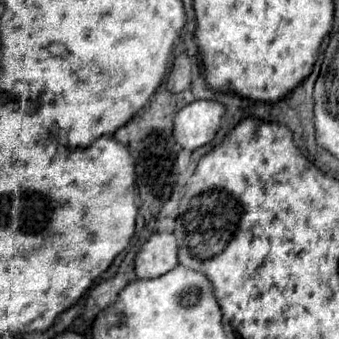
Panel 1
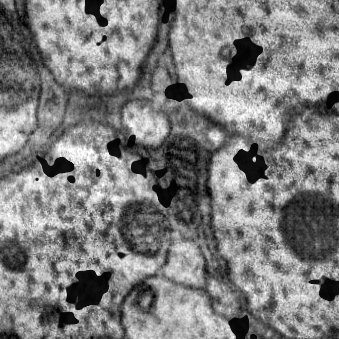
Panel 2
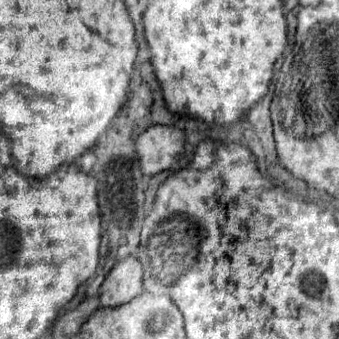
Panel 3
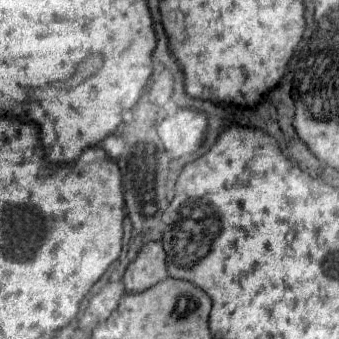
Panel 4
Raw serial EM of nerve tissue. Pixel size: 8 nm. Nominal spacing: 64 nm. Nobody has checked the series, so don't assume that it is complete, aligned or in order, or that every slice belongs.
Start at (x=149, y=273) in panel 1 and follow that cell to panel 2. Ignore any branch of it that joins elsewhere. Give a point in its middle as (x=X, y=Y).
(x=185, y=266)

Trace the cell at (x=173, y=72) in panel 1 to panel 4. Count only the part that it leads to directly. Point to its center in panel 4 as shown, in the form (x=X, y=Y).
(x=161, y=91)

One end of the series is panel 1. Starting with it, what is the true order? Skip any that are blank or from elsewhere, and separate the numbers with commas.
1, 3, 4, 2

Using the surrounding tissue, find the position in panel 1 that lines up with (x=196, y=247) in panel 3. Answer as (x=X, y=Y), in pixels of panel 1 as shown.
(x=235, y=223)

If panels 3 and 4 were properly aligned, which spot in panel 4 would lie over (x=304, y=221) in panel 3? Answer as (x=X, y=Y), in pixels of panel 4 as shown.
(x=324, y=204)

